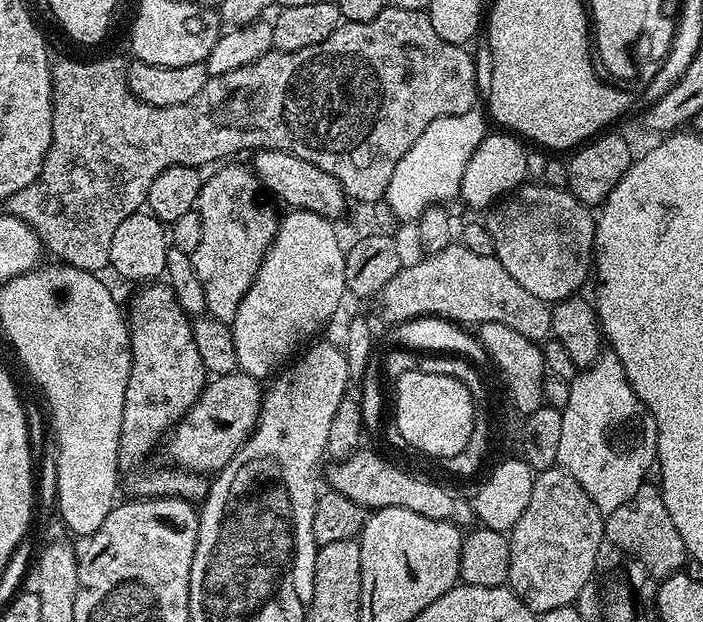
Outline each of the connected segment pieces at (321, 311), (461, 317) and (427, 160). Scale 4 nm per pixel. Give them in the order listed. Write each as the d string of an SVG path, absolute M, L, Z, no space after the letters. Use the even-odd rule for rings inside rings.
M292 210L287 214L289 216L285 220L283 217L279 221L276 236L268 247L256 280L250 290L246 290L230 325L237 369L257 378L271 377L293 355L291 352L303 340L311 341L311 336L339 310L340 299L346 296L343 278L345 253L338 246L335 223L313 212Z
M453 242L446 250L423 257L417 264L401 267L382 291L384 312L392 322L419 316L438 316L461 326L479 326L486 322L502 322L526 338L543 342L552 336L552 309L542 298L529 294L498 262L495 256L473 254L466 246Z
M479 107L466 110L466 114L454 114L434 118L426 130L418 137L418 142L402 154L402 158L394 166L394 174L390 174L388 188L384 192L384 200L388 208L400 220L415 222L421 214L430 207L429 202L448 202L444 200L456 200L460 195L460 183L462 182L463 167L458 166L458 160L452 156L444 156L444 143L448 136L456 132L463 124L480 124L486 120L485 113ZM420 196L424 200L420 200Z

